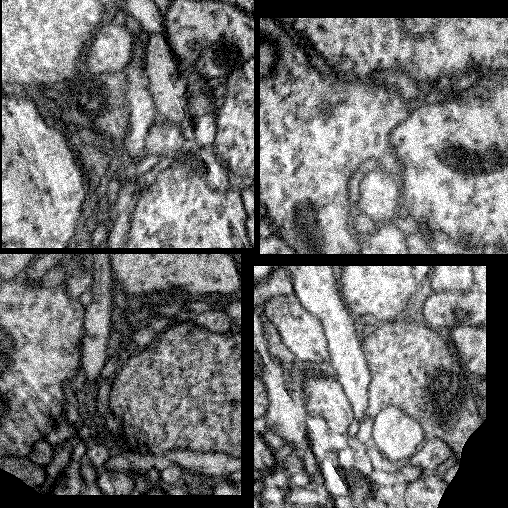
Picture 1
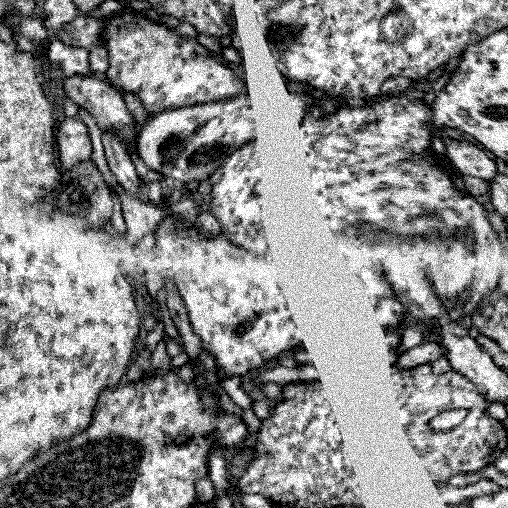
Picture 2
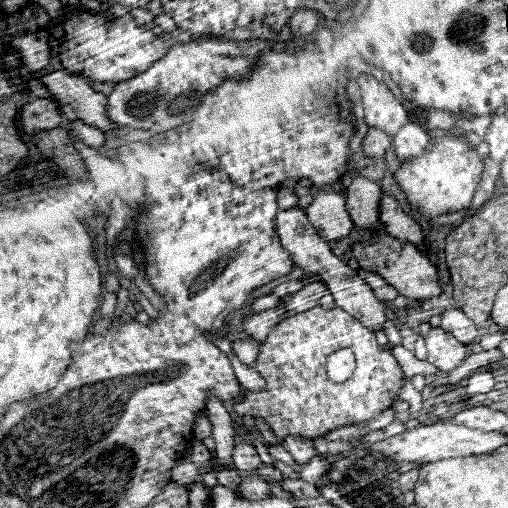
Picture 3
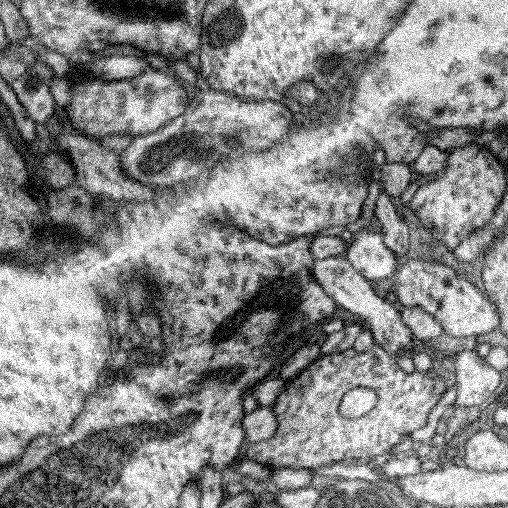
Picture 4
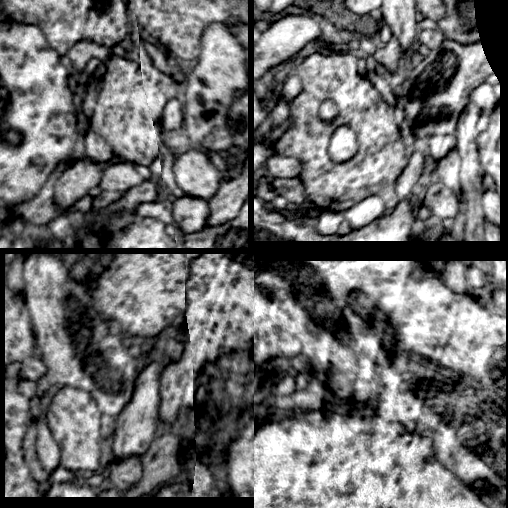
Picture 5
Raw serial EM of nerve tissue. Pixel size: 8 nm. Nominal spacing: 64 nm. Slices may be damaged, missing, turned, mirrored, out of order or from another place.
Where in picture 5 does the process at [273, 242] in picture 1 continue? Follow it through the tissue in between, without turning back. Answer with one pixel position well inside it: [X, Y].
[196, 175]

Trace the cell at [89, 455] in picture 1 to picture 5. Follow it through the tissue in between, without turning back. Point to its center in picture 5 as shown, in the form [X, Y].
[443, 201]

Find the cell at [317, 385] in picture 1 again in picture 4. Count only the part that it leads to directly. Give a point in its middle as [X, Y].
[501, 358]

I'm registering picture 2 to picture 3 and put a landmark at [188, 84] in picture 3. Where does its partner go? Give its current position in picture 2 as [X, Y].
[234, 135]

